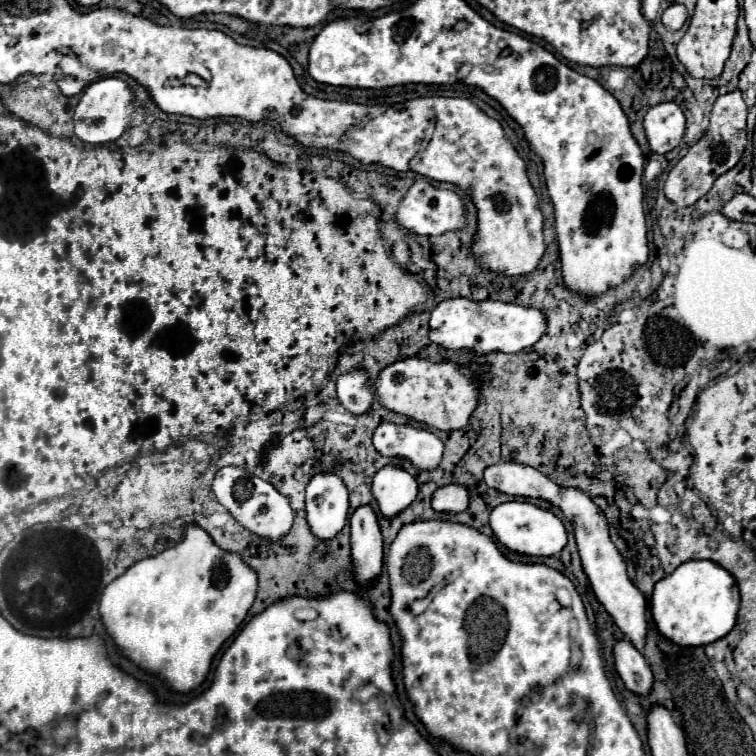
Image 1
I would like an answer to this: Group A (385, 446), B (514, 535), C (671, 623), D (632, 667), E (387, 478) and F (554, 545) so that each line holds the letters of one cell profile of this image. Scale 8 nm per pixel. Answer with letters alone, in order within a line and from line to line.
A
B F
C
D
E

